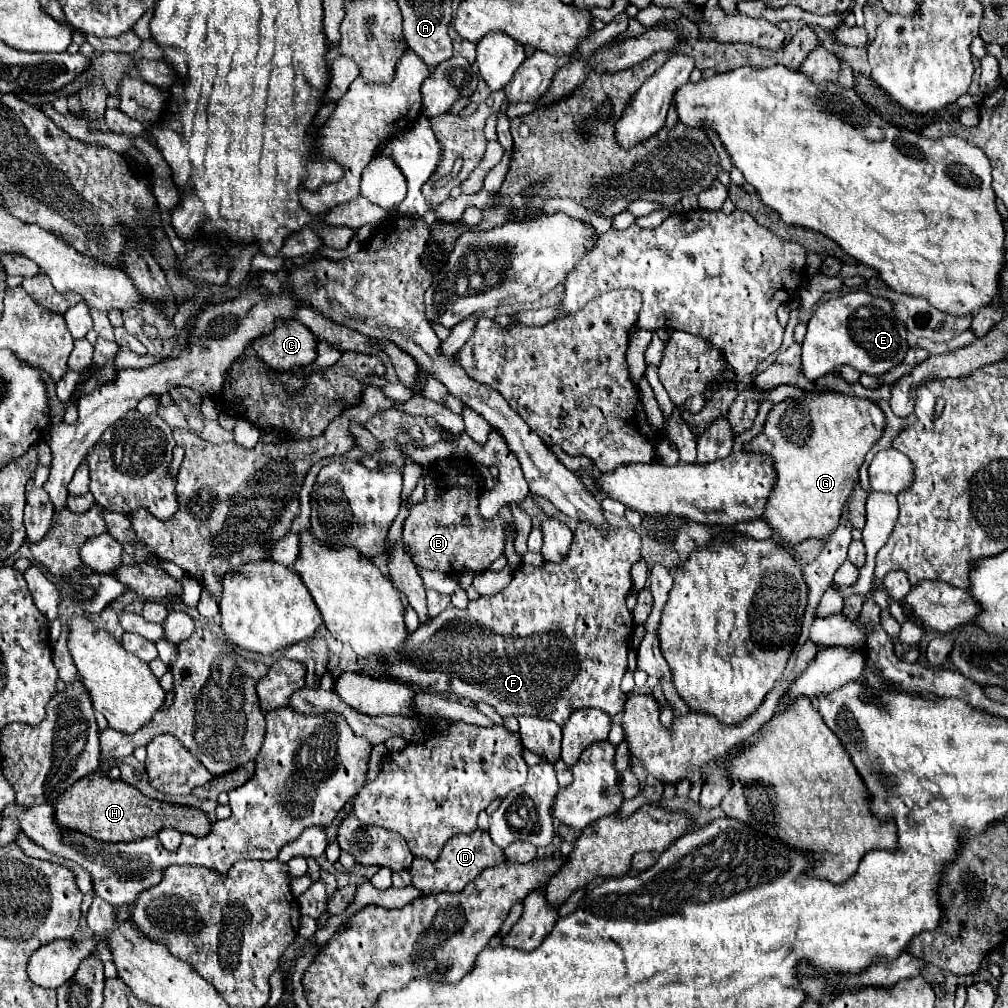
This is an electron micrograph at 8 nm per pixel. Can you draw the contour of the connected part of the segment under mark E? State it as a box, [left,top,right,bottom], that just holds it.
[801,292,909,380]

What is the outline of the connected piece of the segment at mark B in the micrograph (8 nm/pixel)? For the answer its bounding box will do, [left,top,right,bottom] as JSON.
[403,460,513,576]

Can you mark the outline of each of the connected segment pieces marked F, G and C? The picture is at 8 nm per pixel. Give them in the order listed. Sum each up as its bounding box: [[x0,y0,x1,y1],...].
[[389,522,641,726],[745,392,885,548],[251,320,317,370]]

